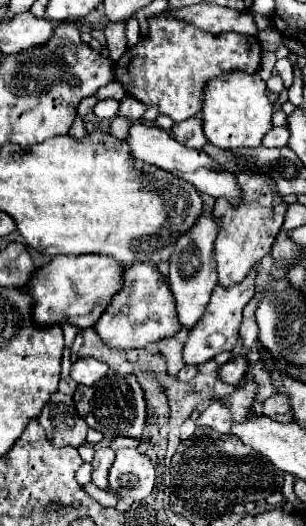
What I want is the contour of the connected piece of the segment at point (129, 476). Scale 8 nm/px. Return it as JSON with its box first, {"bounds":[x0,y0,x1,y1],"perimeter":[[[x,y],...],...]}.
{"bounds":[110,449,156,501],"perimeter":[[[116,449],[116,461],[110,469],[110,489],[128,501],[142,501],[154,489],[156,471],[144,453],[136,449]]]}

